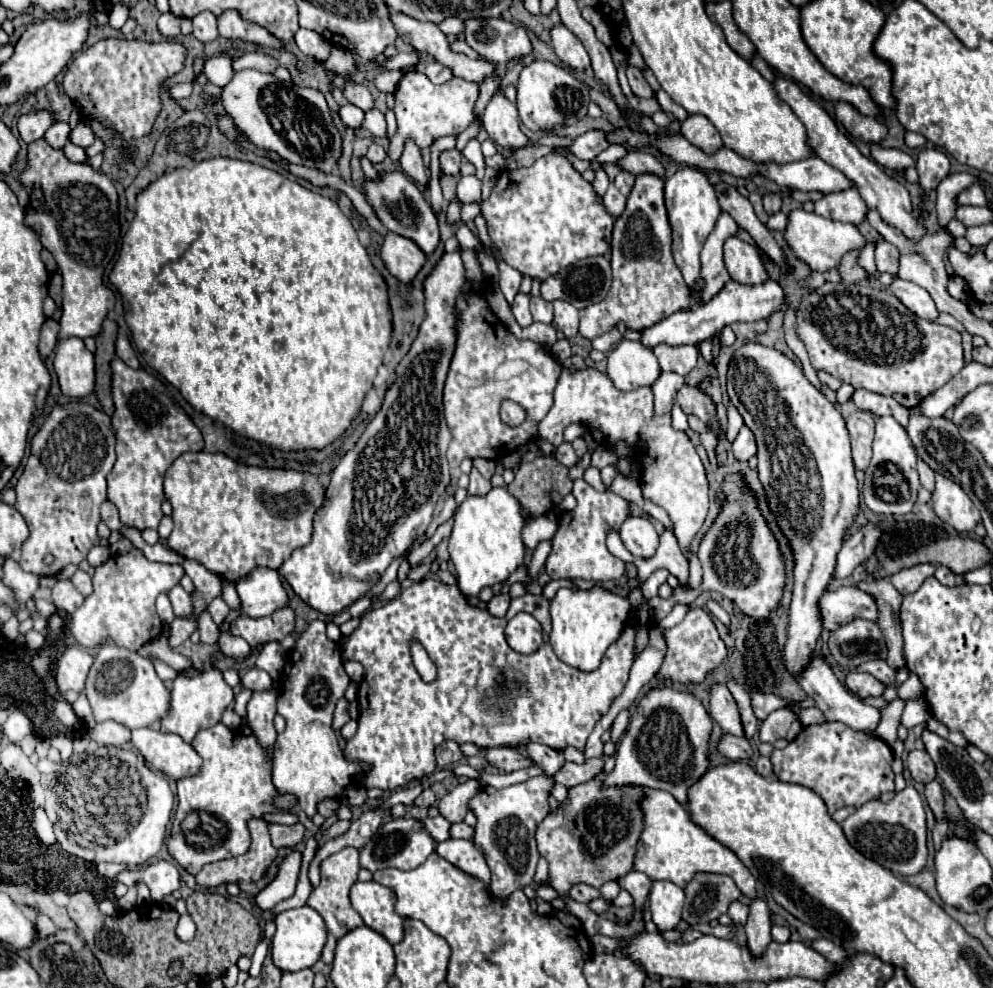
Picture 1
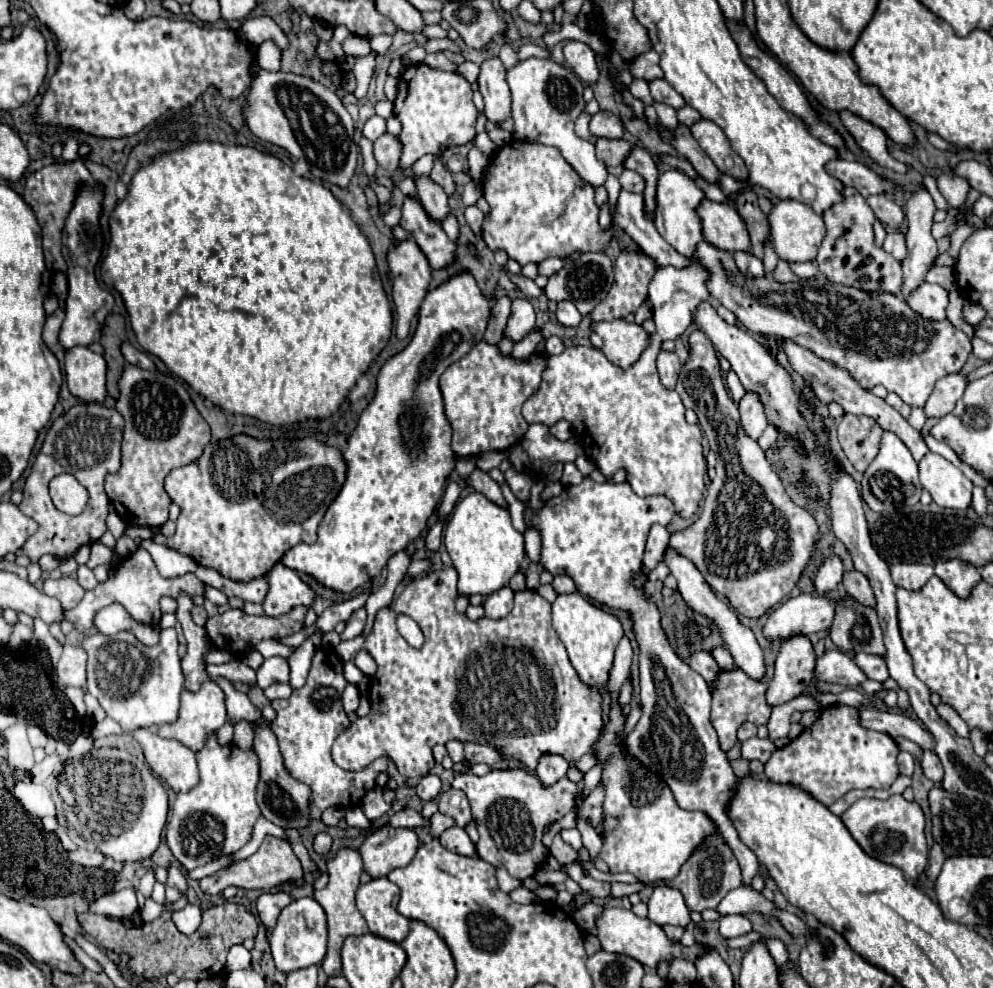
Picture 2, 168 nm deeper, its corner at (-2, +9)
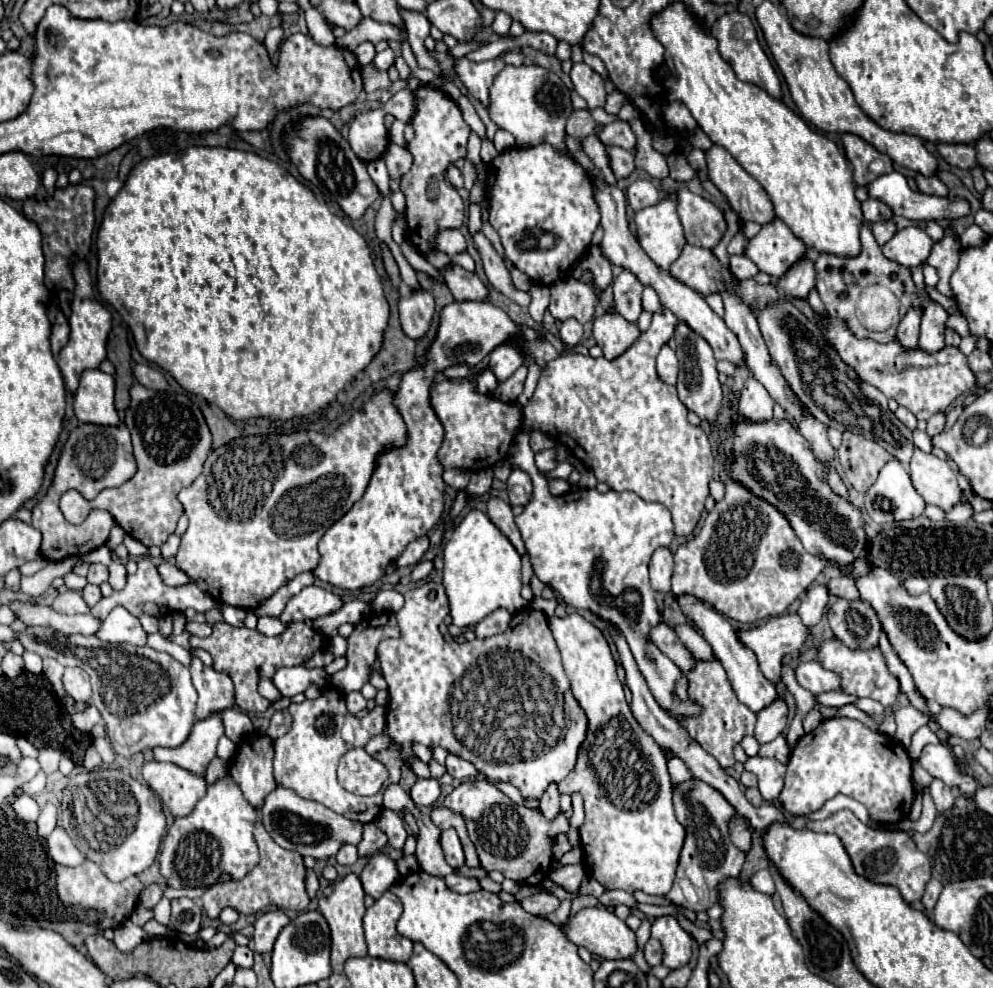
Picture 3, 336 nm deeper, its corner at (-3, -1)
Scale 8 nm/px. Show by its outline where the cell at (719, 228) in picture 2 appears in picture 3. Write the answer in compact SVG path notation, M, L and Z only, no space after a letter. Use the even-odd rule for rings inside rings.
M687 188L675 192L675 202L687 243L713 248L725 232L723 212L711 200L695 196Z

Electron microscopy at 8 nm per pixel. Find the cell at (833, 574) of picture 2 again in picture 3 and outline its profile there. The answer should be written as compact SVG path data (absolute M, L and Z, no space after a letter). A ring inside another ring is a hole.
M825 584L809 588L805 592L805 596L801 598L801 604L799 604L799 610L797 610L797 616L801 618L803 626L813 628L821 620L827 602L829 602L829 592L825 590Z

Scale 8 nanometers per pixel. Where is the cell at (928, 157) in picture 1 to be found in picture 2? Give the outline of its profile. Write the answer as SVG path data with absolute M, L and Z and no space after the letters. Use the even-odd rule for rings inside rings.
M922 184L918 190L912 192L912 196L906 202L906 246L908 256L902 260L904 270L904 284L902 284L902 296L912 292L916 284L922 284L924 274L928 272L932 260L938 256L936 240L930 234L932 228L932 216L936 212L934 200L926 186Z

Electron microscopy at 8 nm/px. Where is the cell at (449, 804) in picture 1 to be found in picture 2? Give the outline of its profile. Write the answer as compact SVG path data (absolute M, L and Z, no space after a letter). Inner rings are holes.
M448 788L444 794L440 794L438 808L442 814L452 816L460 828L464 828L466 822L472 818L468 798L464 796L464 792L460 792L456 788Z

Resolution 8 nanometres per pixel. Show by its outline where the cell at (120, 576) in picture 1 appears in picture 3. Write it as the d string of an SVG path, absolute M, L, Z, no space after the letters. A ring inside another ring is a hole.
M139 558L137 562L137 572L127 576L127 584L123 590L119 592L113 592L109 598L101 598L93 608L91 608L91 614L97 616L97 618L107 618L107 614L115 608L115 606L125 606L133 616L141 616L141 614L151 614L155 618L161 618L161 616L167 616L175 610L183 612L185 608L195 608L197 612L207 612L211 608L215 608L215 600L209 598L209 594L205 594L203 590L199 590L193 582L189 584L183 584L183 586L167 586L159 572L157 572L157 566L147 558Z

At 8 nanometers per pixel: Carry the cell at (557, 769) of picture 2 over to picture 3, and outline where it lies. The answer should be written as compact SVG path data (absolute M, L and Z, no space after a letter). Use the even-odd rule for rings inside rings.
M557 784L549 786L549 790L541 796L541 812L547 820L553 820L559 814L559 790Z

